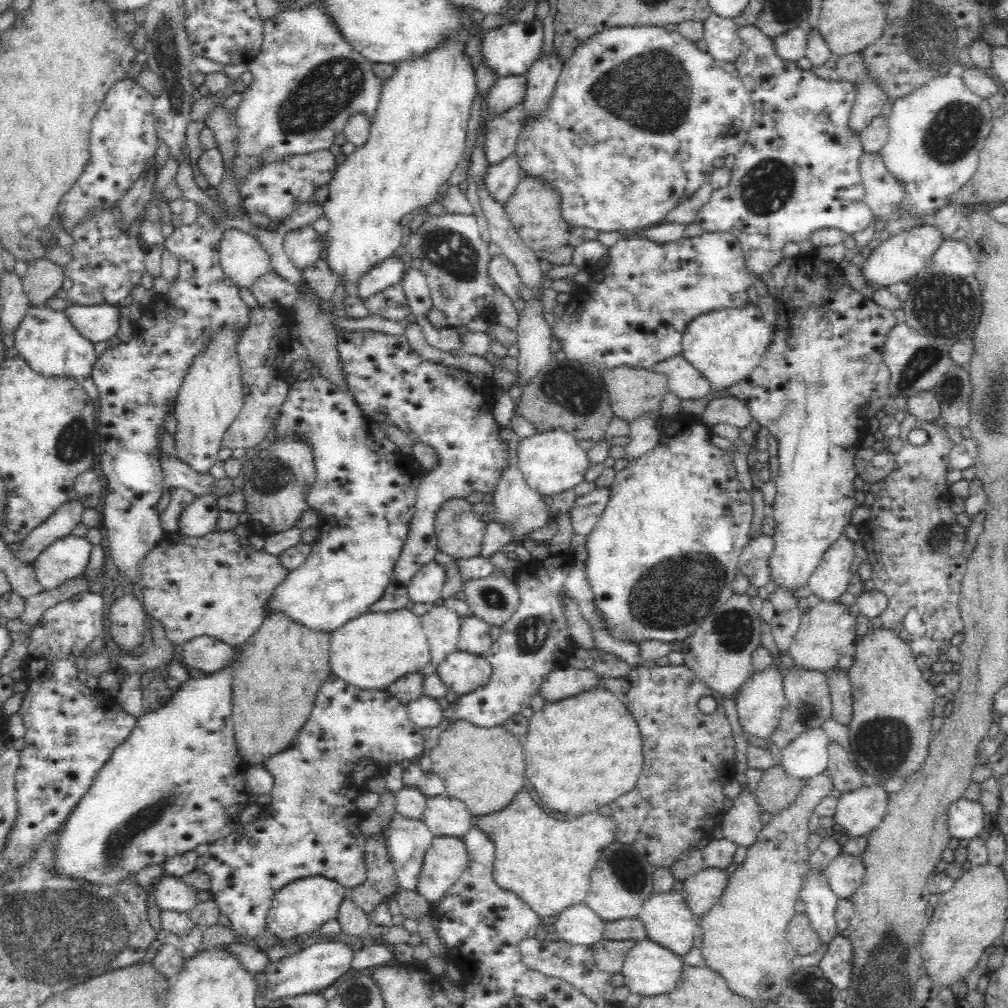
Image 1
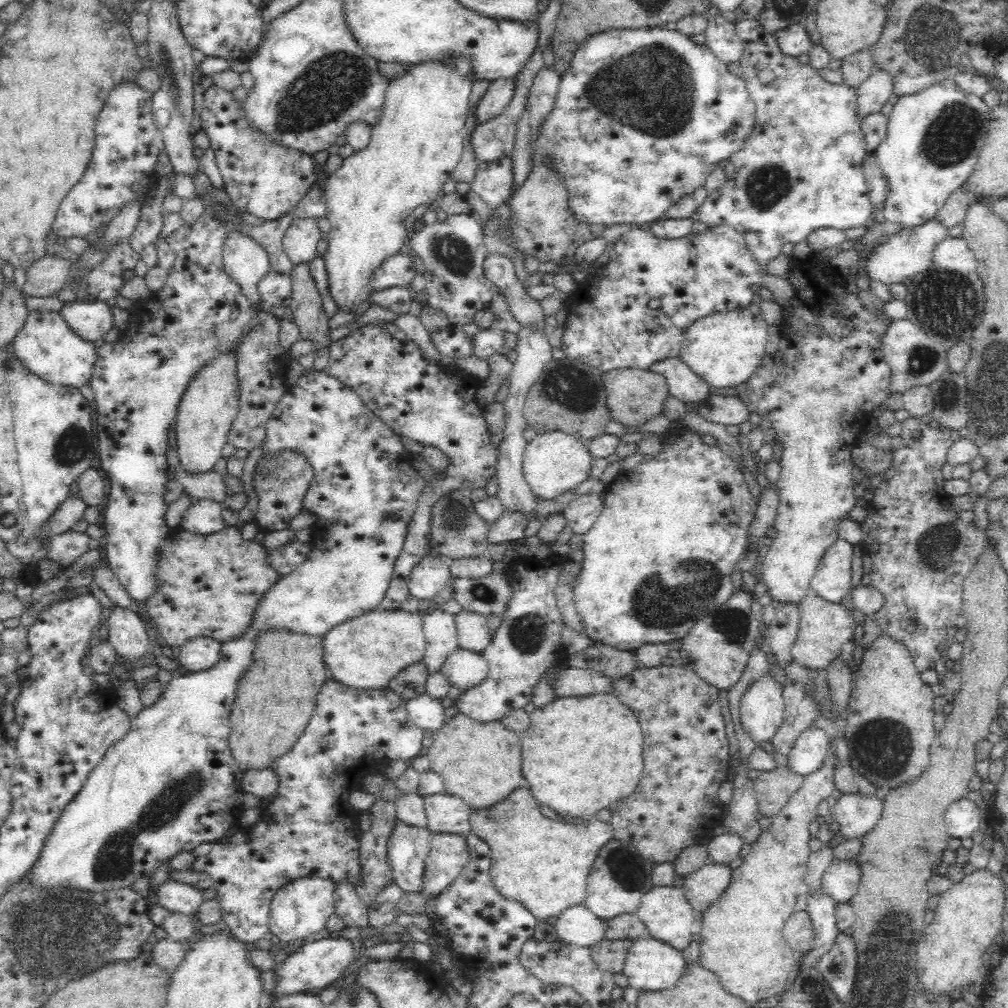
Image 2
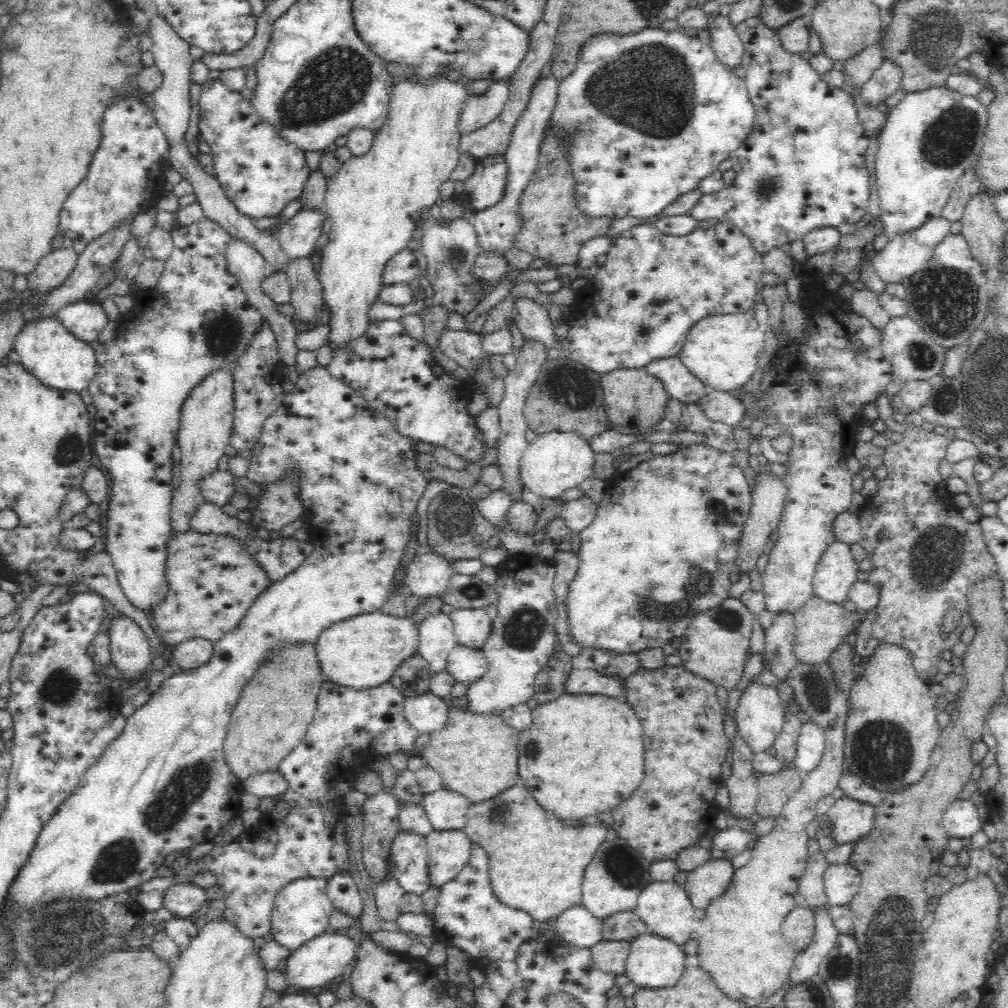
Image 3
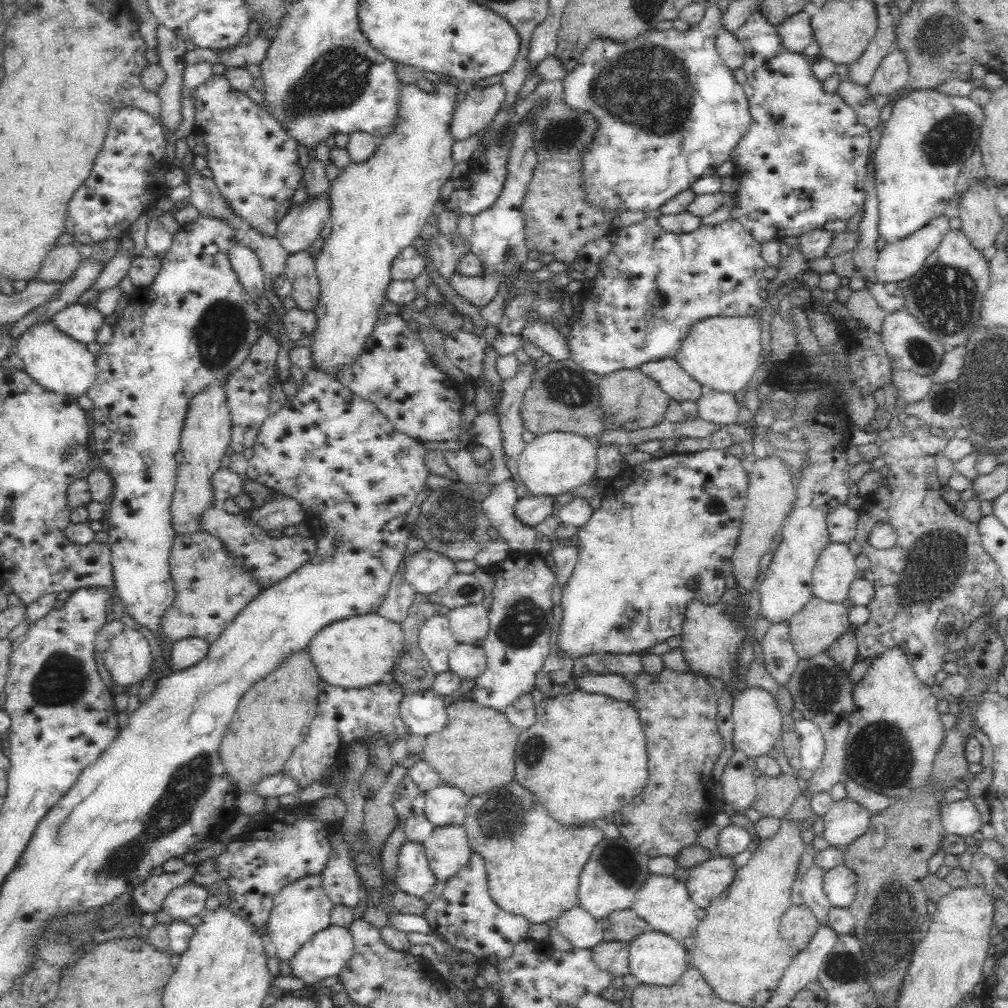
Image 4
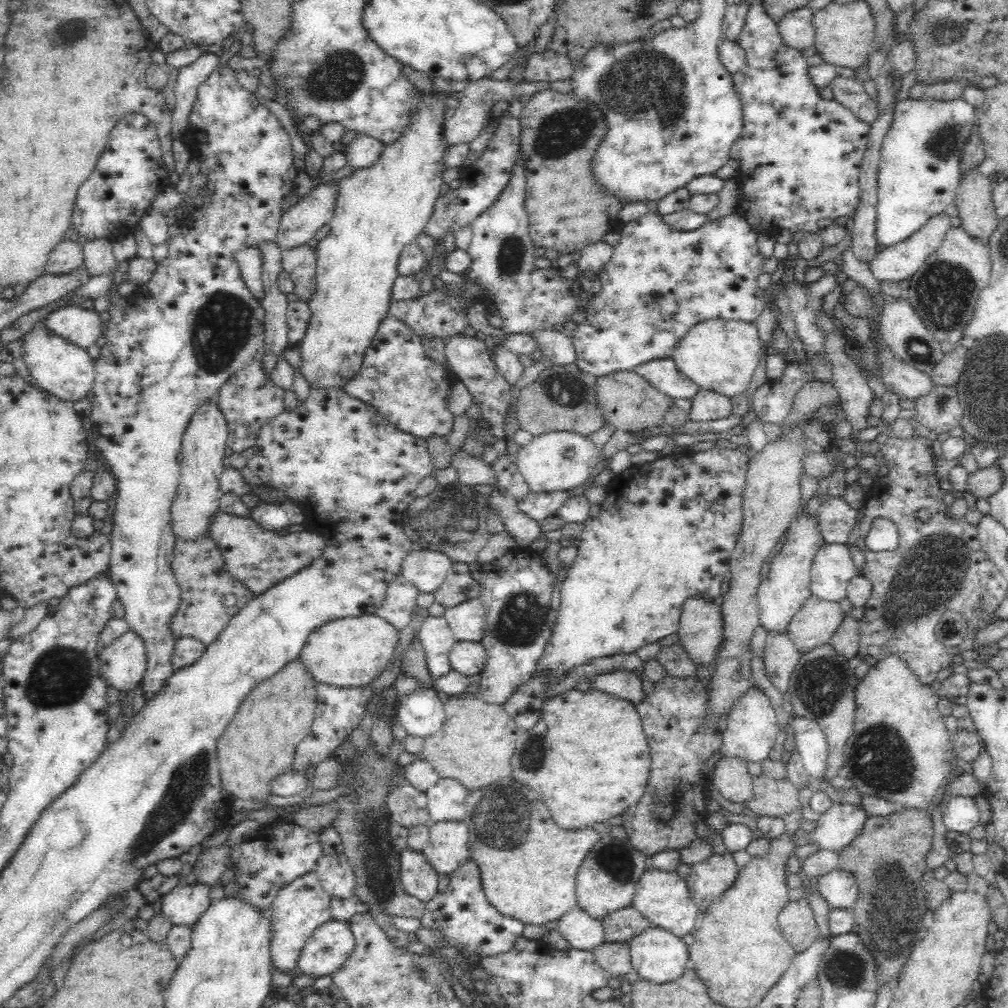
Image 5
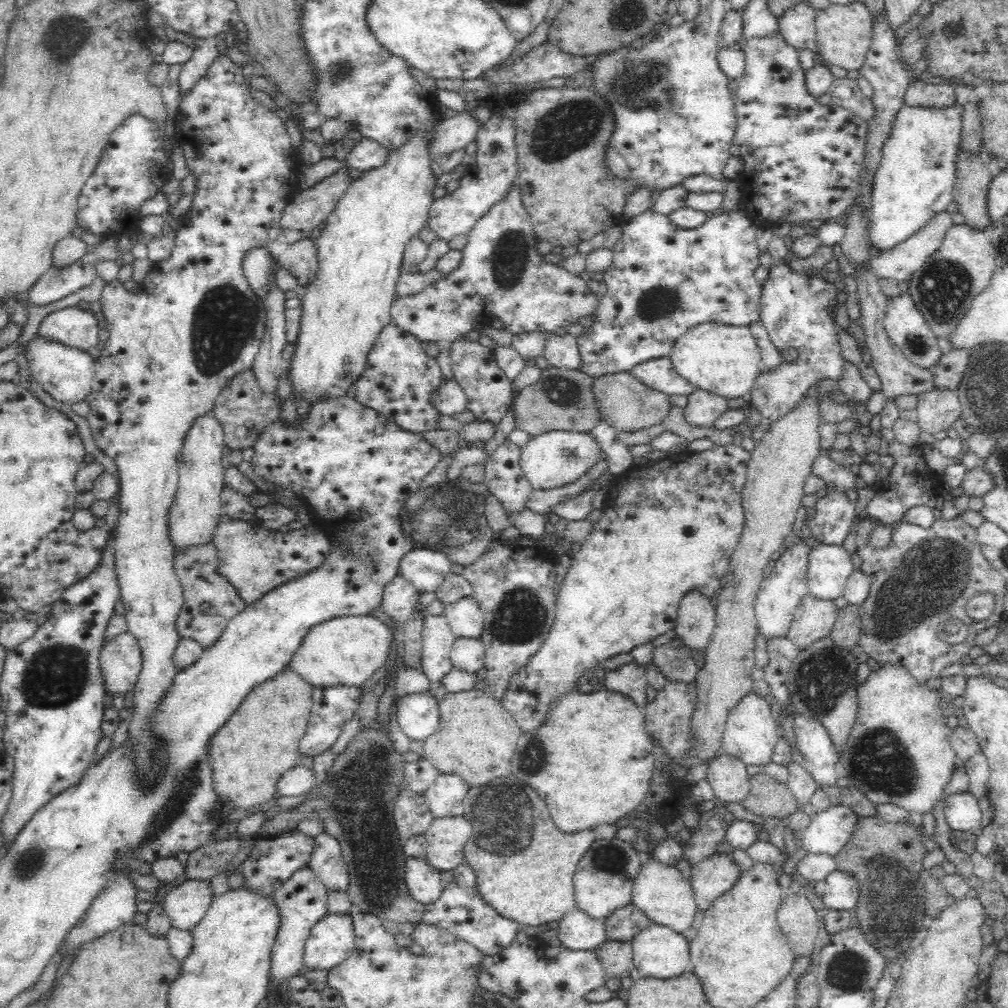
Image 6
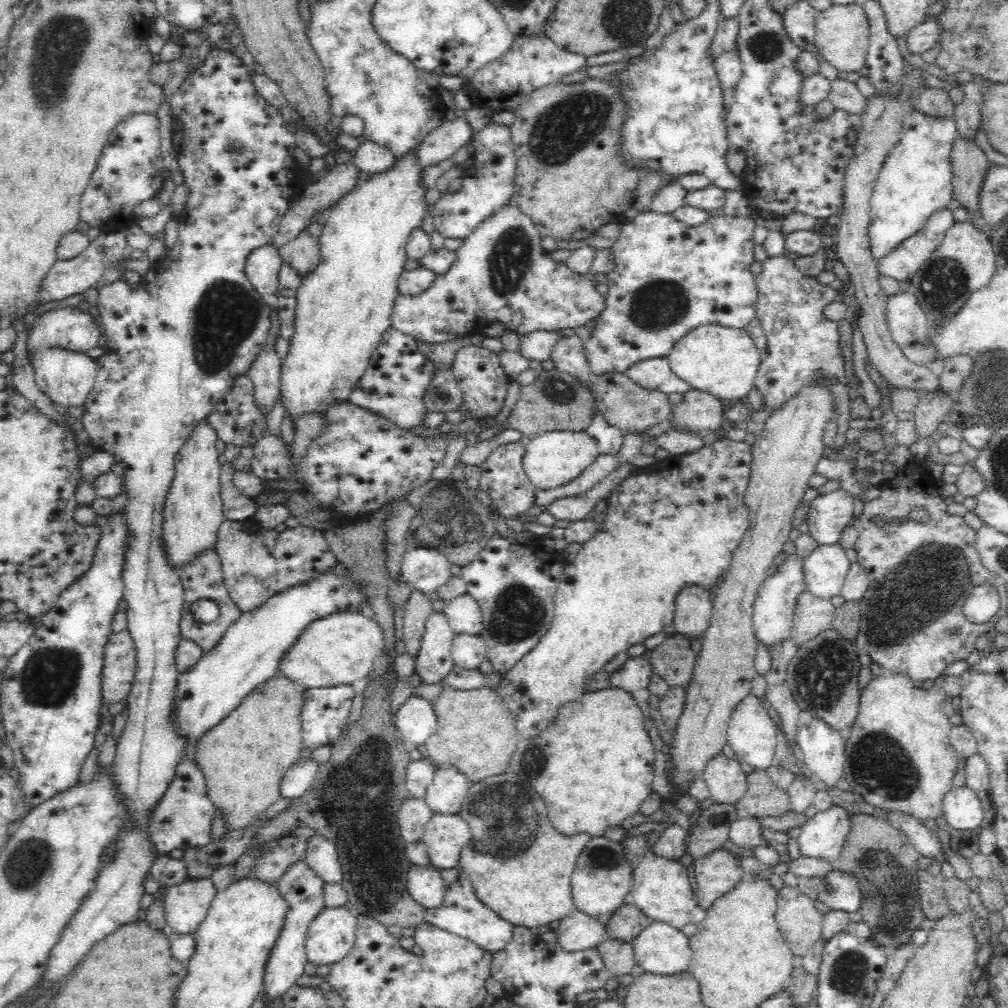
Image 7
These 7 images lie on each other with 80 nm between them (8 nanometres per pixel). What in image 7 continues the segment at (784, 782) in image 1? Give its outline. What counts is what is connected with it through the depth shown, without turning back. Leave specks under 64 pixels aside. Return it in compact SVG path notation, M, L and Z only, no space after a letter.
M765 769L747 774L748 790L734 805L740 814L752 817L782 816L792 811L790 795L776 786Z

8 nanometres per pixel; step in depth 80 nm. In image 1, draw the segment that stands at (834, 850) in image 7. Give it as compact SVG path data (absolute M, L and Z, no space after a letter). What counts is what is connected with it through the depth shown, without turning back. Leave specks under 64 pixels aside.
M884 783L862 785L842 792L837 800L834 820L836 828L849 837L866 836L884 820L890 802Z

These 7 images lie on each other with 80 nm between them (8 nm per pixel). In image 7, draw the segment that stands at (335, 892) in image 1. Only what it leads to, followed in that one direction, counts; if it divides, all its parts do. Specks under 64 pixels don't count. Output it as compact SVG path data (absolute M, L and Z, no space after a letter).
M304 860L292 864L288 872L278 880L277 894L284 899L285 910L284 924L276 939L276 944L264 970L263 996L276 999L282 996L290 987L296 984L299 976L302 976L304 966L307 964L305 953L305 940L308 936L310 924L316 916L326 907L324 898L325 882L305 863Z

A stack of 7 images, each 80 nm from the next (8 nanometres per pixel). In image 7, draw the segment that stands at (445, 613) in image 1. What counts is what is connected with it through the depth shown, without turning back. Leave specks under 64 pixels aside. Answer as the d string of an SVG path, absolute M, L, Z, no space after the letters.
M437 611L426 619L424 631L420 650L414 659L415 673L426 684L440 683L455 665L451 657L454 631L447 616Z

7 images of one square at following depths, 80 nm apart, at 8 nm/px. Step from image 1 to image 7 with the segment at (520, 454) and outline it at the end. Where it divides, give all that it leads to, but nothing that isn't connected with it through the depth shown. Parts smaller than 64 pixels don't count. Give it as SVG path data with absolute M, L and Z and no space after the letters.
M556 429L527 438L524 442L523 469L534 488L548 490L566 484L580 476L600 456L594 440L586 431L565 431Z

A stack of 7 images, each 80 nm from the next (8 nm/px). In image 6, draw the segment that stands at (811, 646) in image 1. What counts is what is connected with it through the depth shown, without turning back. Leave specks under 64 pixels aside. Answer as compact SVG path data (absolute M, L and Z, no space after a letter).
M809 594L796 608L787 638L804 651L832 633L838 614L839 608L832 600L821 600Z

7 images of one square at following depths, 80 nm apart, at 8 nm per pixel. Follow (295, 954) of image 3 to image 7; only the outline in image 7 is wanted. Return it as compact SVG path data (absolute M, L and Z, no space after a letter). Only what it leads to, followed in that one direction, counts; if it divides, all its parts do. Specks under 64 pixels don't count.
M328 908L310 924L305 940L308 964L330 966L348 956L354 948L356 919L350 909Z

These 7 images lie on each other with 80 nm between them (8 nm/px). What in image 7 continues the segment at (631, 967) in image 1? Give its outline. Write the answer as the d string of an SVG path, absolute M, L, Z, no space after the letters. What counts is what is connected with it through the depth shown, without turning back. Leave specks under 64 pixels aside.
M653 921L633 938L635 961L644 972L674 976L688 971L692 951L689 937L664 922Z

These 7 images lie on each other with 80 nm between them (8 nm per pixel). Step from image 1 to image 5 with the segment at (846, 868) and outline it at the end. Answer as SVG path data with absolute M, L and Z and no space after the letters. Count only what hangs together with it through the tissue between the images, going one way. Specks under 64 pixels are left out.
M832 869L820 877L818 889L830 908L849 909L857 899L858 888L854 873L846 869Z

